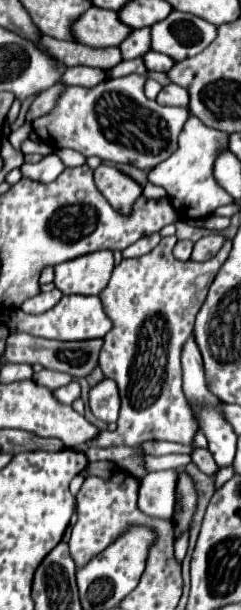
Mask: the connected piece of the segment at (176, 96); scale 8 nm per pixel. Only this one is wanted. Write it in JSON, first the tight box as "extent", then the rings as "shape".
{"extent":[155,84,189,106],"shape":[[[177,84],[163,86],[163,90],[155,98],[161,106],[189,106],[189,92]]]}

